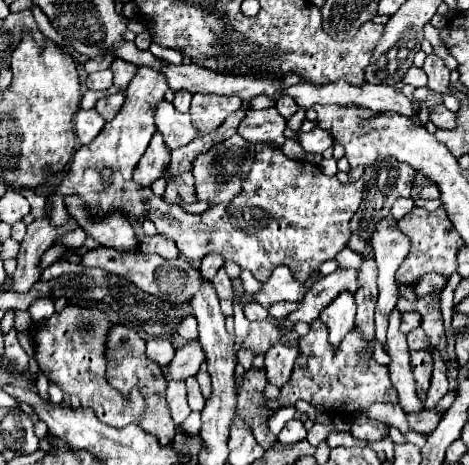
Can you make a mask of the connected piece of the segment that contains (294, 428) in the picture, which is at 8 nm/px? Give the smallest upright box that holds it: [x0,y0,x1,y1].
[279,418,307,444]

